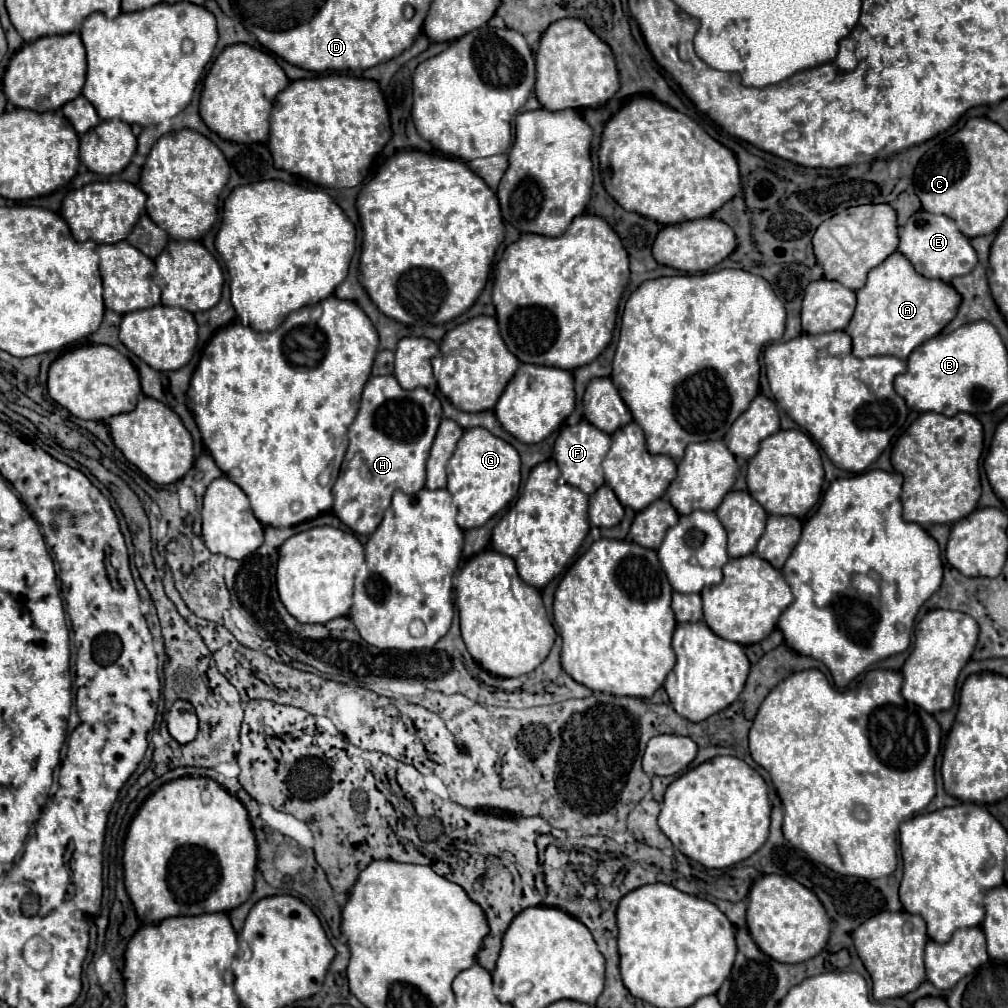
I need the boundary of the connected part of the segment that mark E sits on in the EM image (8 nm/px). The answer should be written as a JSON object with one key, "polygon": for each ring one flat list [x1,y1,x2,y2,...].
{"polygon":[[923,209,911,215,905,227,899,231,899,251,913,263,917,273,943,281,965,275,977,265,977,253,971,247,969,237,957,229,955,221,947,215,933,215]]}

